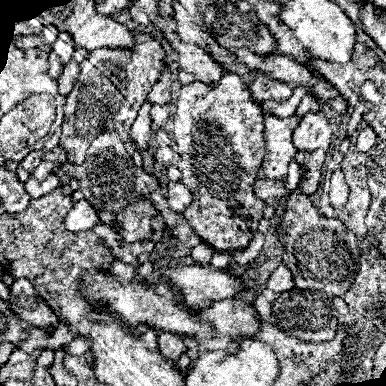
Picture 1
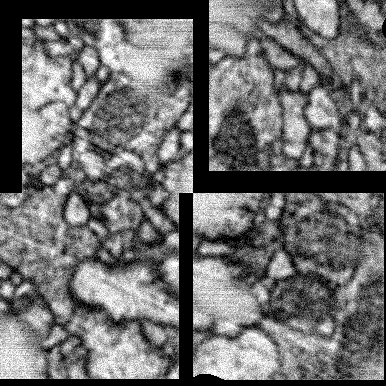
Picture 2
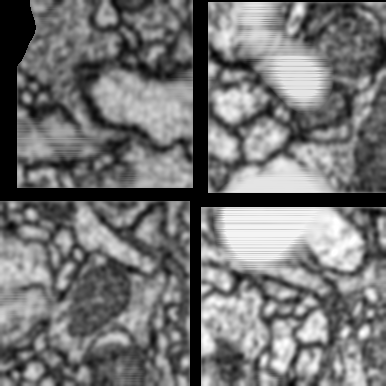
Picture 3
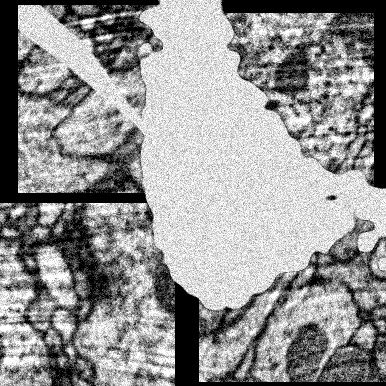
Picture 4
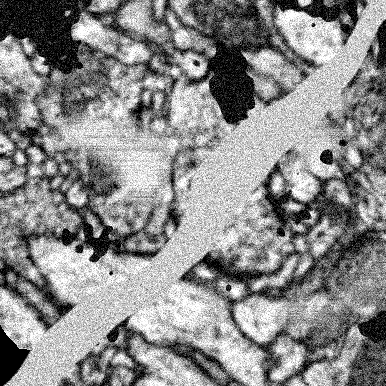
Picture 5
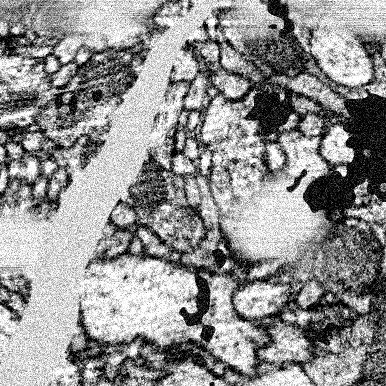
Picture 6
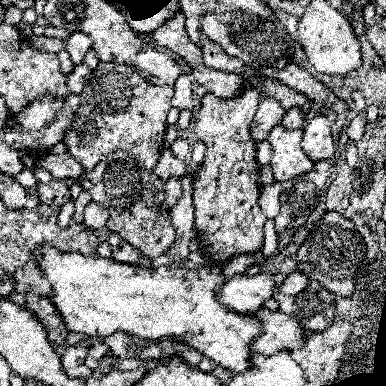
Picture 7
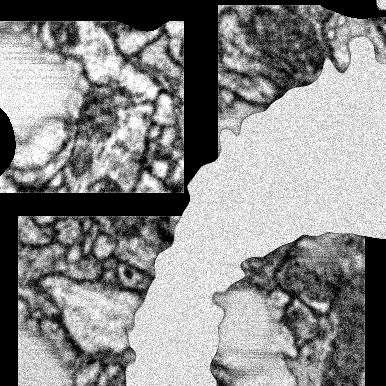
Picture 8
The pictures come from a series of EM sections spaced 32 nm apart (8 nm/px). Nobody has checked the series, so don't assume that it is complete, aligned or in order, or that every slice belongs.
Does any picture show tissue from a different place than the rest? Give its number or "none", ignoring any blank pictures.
4

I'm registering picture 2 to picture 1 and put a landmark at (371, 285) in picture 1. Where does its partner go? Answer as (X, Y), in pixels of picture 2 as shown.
(374, 270)

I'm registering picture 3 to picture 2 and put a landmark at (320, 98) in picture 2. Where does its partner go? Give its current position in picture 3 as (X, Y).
(315, 317)

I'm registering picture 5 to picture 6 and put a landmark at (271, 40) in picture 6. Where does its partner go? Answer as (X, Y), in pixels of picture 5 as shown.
(230, 13)

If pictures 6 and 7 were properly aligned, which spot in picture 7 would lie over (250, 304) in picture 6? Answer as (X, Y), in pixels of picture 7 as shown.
(230, 296)

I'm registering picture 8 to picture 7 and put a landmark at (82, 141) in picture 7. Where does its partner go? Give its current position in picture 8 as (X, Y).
(75, 169)

